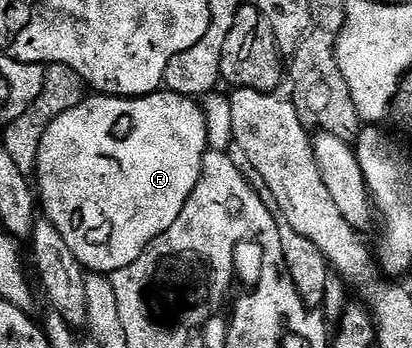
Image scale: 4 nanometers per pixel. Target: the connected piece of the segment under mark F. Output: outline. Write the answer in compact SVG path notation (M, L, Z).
M156 92L146 94L144 98L116 98L114 96L87 96L84 97L77 108L69 108L69 112L61 112L49 128L45 128L45 136L41 136L41 148L37 156L35 174L37 175L37 198L41 203L41 210L45 213L46 221L51 222L61 232L65 244L69 244L73 256L83 265L84 271L92 274L105 274L110 276L118 269L126 268L137 260L145 248L149 248L153 240L168 233L177 216L185 208L193 188L197 188L197 180L201 176L203 156L207 153L207 125L203 115L203 107L194 98L186 98L184 94L172 94L170 92Z

